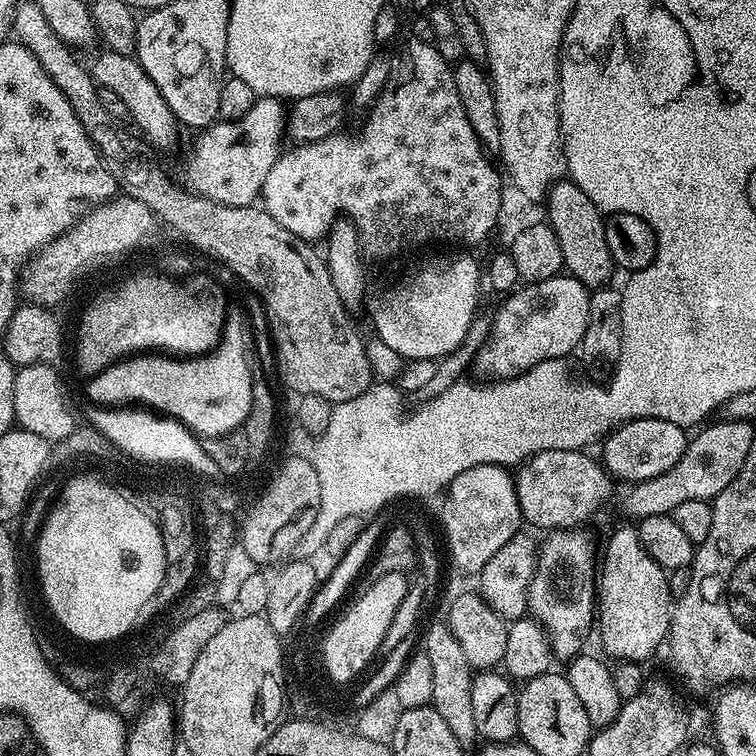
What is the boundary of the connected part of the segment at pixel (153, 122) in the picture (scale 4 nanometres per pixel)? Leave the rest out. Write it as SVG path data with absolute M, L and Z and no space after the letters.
M104 48L90 62L87 61L86 67L96 85L112 90L118 98L122 98L122 102L126 103L129 119L133 119L144 130L143 135L152 144L154 142L160 146L170 146L175 142L176 134L180 130L177 118L135 57Z

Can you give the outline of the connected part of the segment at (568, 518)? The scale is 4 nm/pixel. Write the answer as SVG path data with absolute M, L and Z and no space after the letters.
M546 450L523 461L515 473L516 493L520 515L525 525L533 524L536 528L547 530L572 530L583 520L594 515L608 500L612 492L613 477L609 476L599 459L591 460L589 453L584 450Z

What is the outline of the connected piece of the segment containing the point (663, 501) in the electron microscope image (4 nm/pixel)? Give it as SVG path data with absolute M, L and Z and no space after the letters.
M720 418L717 421L717 424L709 423L701 427L697 431L701 432L689 439L686 454L682 454L682 458L678 458L678 463L670 466L666 474L658 474L658 478L641 480L631 485L632 493L624 500L624 508L630 515L643 518L672 514L678 506L682 506L682 502L711 501L722 494L730 482L734 482L738 470L742 470L742 462L746 462L746 454L750 454L750 442L754 438L753 425L746 420Z

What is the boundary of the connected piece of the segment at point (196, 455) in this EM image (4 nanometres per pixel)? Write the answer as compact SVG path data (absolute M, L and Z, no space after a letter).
M92 406L89 409L86 414L87 423L102 432L125 454L132 452L136 456L152 460L188 460L192 466L208 474L214 474L218 468L218 465L204 452L201 439L172 417L165 417L144 408L126 406L118 409Z

